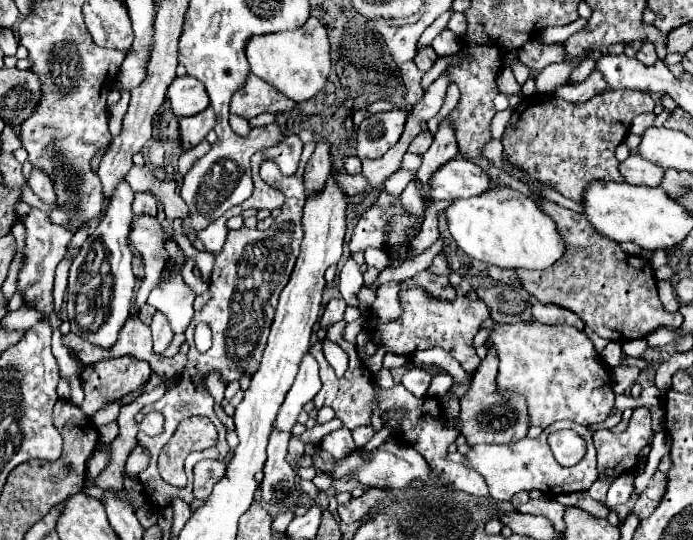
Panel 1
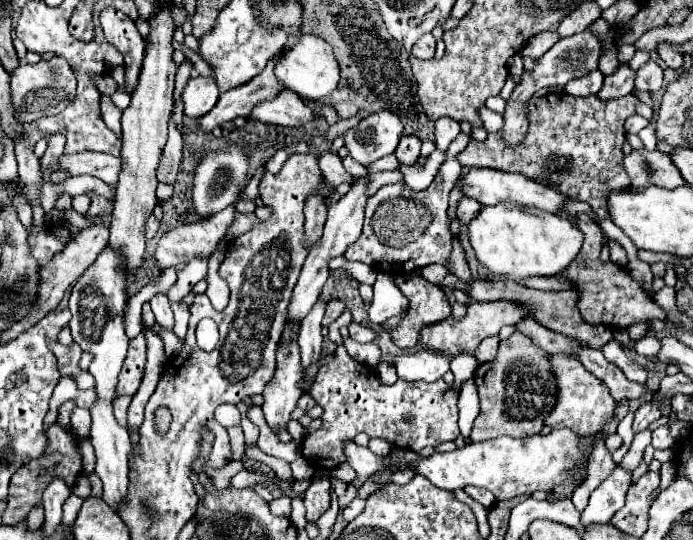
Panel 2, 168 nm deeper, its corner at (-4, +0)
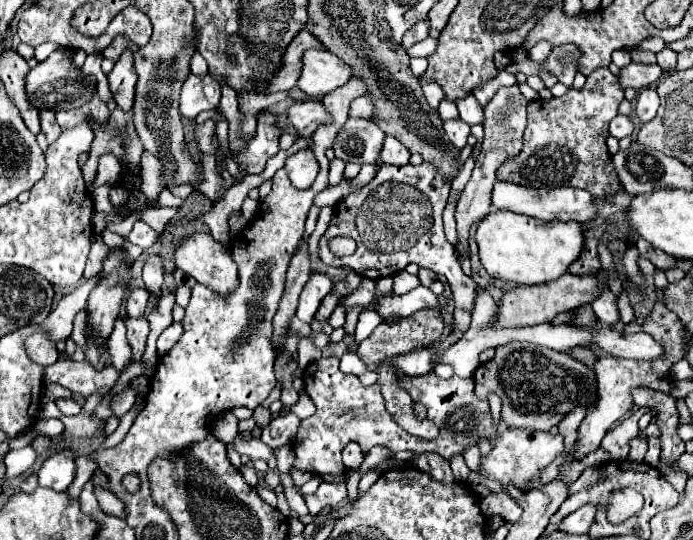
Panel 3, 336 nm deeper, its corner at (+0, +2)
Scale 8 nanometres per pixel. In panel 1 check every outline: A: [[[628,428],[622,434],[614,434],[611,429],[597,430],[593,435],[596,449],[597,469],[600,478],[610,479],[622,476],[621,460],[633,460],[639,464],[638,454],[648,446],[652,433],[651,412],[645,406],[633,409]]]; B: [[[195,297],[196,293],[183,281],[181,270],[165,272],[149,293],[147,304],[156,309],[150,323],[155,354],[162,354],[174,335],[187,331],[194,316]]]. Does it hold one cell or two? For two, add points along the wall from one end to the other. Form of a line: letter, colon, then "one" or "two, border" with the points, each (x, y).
A: one
B: two, border (156, 311), (159, 310), (166, 317), (174, 334)

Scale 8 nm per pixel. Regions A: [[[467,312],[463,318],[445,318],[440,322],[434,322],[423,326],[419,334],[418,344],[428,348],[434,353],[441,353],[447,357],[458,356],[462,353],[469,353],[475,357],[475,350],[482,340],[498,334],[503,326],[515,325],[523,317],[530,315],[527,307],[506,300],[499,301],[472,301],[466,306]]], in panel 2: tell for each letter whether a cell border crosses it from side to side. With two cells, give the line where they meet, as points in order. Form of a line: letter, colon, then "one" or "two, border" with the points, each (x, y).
A: one

